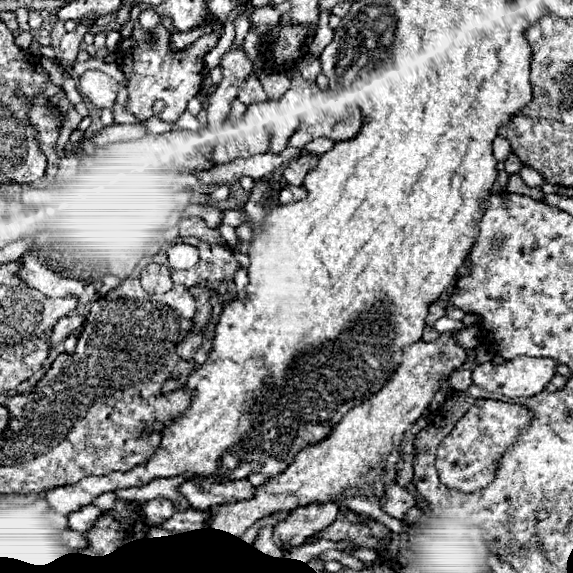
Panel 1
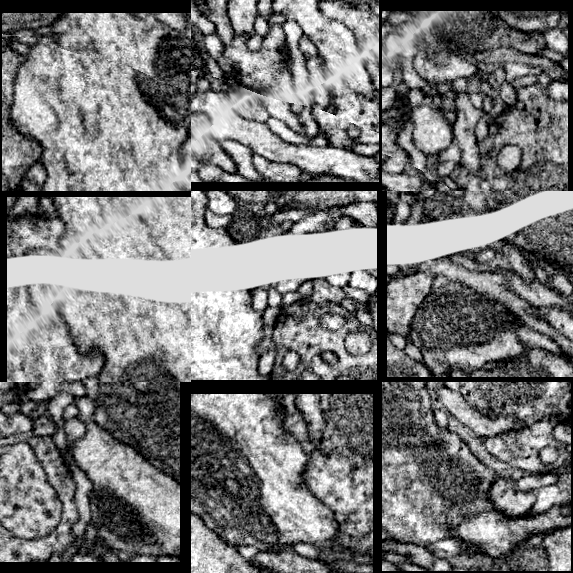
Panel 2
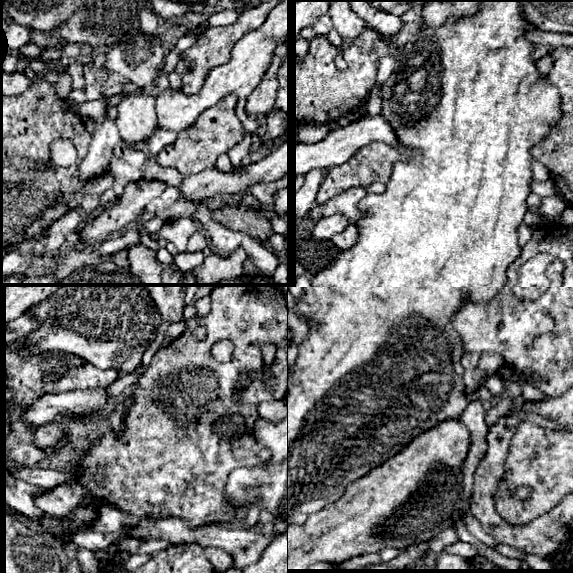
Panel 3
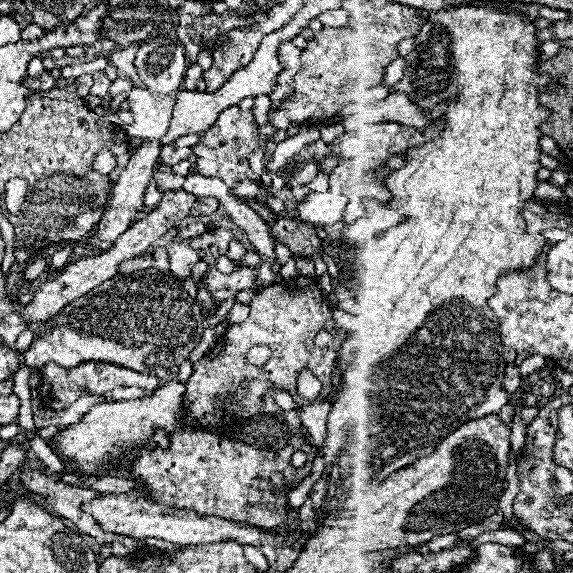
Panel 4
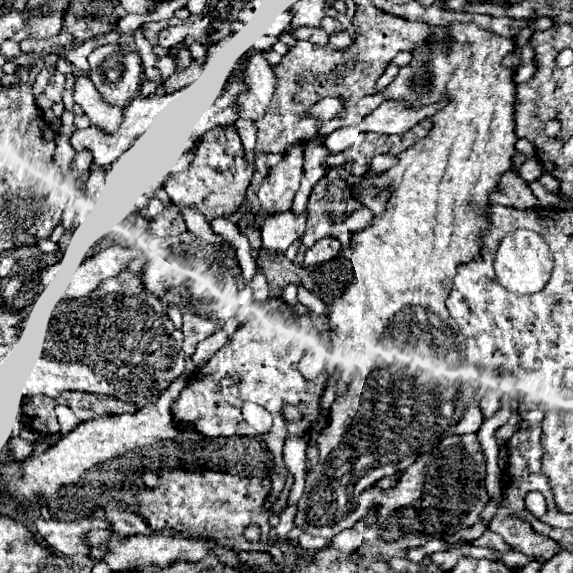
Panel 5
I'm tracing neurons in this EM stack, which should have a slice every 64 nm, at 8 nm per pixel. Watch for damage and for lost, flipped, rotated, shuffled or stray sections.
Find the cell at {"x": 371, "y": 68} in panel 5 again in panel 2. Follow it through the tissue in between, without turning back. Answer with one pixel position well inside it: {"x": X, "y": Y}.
{"x": 265, "y": 73}

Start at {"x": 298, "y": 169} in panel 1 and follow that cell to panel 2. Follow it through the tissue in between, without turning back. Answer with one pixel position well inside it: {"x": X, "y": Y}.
{"x": 221, "y": 203}

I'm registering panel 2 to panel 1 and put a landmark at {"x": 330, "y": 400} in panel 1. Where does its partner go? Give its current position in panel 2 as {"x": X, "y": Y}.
{"x": 171, "y": 453}

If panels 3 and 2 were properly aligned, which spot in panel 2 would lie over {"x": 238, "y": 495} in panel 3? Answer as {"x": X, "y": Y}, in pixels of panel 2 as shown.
{"x": 315, "y": 522}

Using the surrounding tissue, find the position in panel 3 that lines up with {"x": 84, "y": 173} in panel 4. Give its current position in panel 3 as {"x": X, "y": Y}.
{"x": 42, "y": 166}

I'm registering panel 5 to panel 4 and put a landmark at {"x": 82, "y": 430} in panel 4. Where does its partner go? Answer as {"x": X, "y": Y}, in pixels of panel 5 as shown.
{"x": 65, "y": 458}

